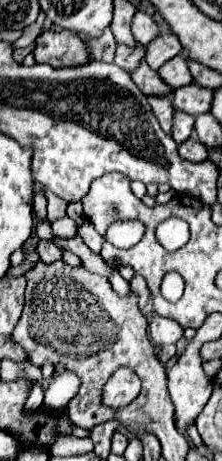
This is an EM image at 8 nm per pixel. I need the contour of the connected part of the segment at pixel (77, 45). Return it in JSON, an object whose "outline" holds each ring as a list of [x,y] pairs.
{"outline":[[[43,30],[39,38],[35,40],[35,50],[33,50],[35,62],[51,64],[53,68],[61,66],[81,66],[87,62],[87,48],[85,42],[69,32],[69,30]]]}

